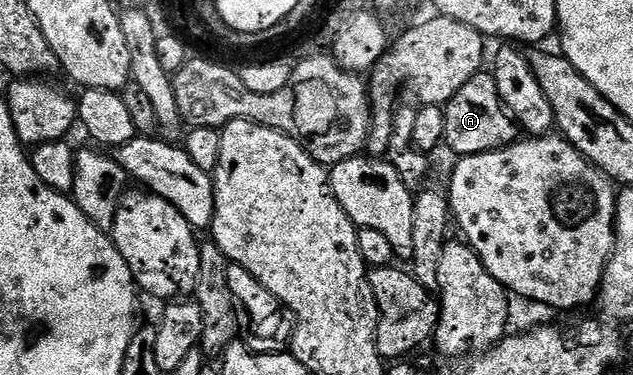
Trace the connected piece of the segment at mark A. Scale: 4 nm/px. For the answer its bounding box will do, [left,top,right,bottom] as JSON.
[444,70,519,158]

